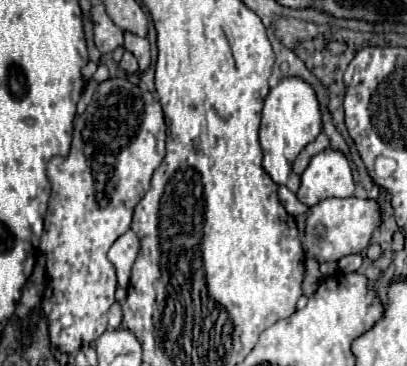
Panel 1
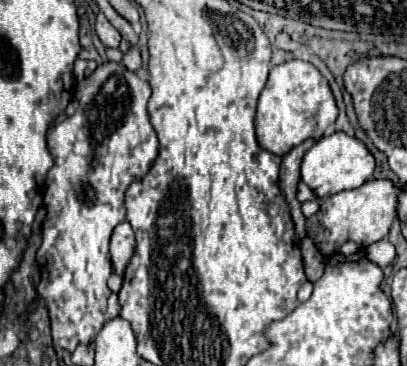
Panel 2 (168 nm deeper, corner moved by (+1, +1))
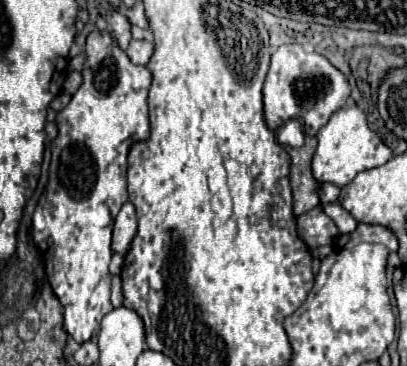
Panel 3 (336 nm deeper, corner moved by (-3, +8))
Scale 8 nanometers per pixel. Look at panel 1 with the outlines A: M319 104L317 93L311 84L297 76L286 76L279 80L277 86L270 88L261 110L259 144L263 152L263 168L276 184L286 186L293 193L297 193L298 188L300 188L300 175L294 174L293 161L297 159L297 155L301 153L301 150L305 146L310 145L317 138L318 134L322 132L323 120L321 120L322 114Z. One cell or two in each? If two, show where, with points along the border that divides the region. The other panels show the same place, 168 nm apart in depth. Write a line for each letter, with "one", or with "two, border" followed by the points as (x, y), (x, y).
A: one

